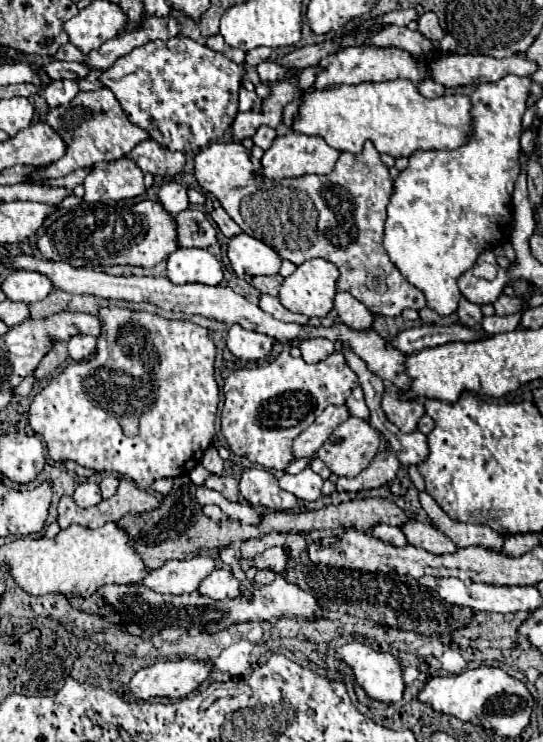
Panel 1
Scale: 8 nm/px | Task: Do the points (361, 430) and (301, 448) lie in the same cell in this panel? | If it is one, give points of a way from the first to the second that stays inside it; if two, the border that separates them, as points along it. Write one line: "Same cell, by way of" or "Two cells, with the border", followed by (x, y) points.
Two cells, with the border (315, 457), (316, 452), (324, 445), (324, 442), (334, 431), (334, 428), (350, 417)

